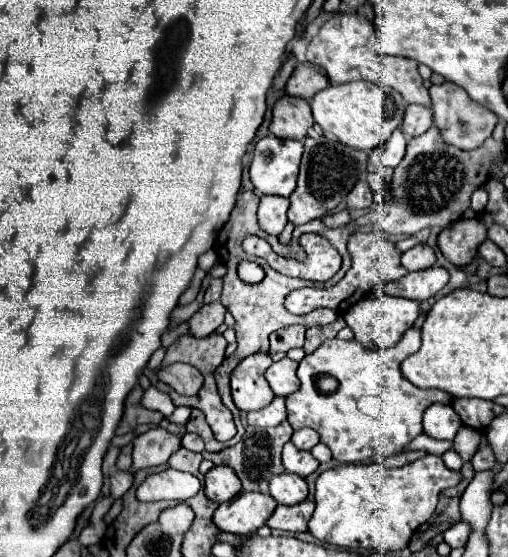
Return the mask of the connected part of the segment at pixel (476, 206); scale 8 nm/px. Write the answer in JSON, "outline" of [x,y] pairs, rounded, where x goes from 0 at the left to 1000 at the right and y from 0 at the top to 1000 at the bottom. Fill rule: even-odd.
{"outline":[[[945,334],[929,348],[925,373],[931,375],[937,382],[943,382],[957,370],[959,363],[961,346],[953,334]]]}

